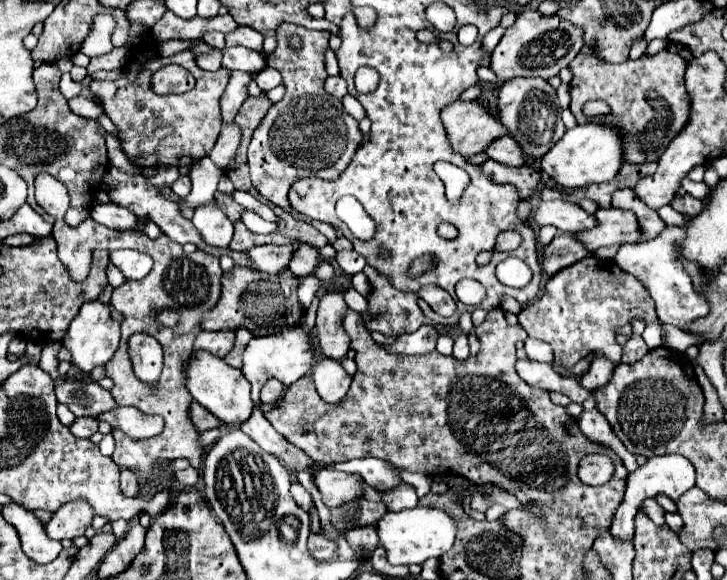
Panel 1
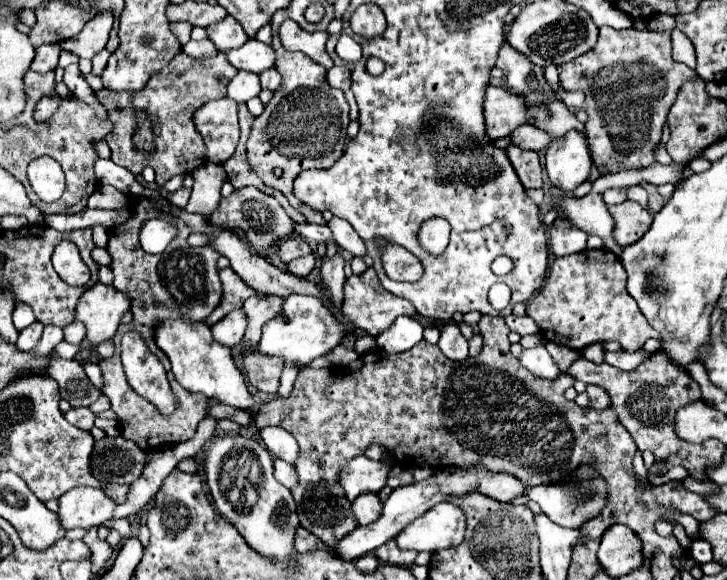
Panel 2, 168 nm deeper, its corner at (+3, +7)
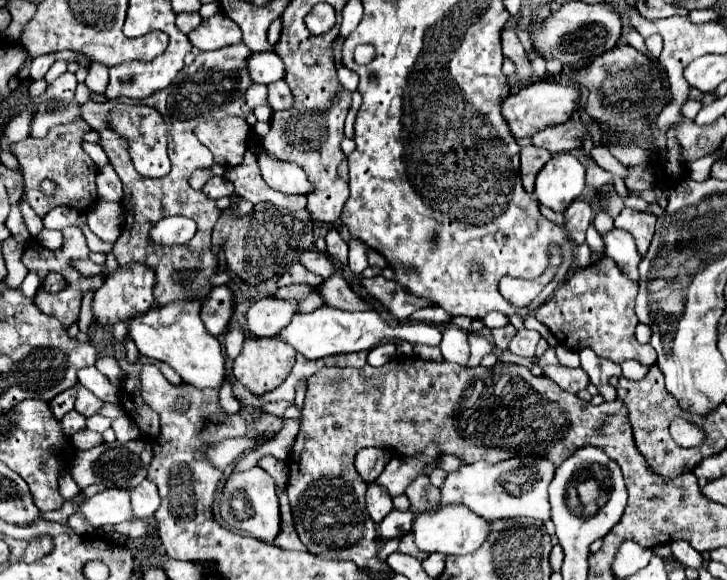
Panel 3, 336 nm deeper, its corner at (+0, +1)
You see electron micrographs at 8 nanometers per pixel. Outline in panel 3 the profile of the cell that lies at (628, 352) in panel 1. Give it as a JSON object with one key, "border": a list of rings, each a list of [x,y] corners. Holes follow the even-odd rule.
{"border":[[[580,350],[580,366],[590,376],[590,382],[598,388],[598,392],[604,396],[606,402],[616,400],[616,388],[608,384],[610,376],[620,376],[620,366],[612,360],[600,358],[592,350]]]}

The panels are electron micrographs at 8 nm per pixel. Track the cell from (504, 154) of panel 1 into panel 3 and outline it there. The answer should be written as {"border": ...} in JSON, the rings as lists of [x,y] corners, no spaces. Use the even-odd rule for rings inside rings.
{"border":[[[570,118],[564,124],[536,132],[532,136],[532,144],[538,148],[546,148],[552,154],[570,152],[578,146],[578,138],[584,138],[586,134],[588,134],[588,128],[582,124],[582,120]]]}

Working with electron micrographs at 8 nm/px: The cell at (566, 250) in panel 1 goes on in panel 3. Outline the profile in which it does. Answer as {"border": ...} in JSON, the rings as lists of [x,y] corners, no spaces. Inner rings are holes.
{"border":[[[578,200],[572,202],[572,206],[568,206],[568,210],[564,212],[564,230],[568,230],[568,238],[578,246],[584,244],[584,236],[586,230],[592,222],[592,208],[588,202]]]}

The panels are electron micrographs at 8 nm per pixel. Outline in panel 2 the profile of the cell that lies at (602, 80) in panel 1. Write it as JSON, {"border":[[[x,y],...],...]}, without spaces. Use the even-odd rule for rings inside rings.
{"border":[[[609,26],[599,28],[597,46],[571,60],[561,64],[559,78],[563,80],[565,90],[583,90],[587,100],[583,110],[587,112],[589,120],[585,124],[587,130],[587,144],[591,148],[591,156],[595,164],[609,166],[611,172],[631,170],[631,168],[647,168],[653,164],[653,150],[661,142],[661,126],[667,120],[669,108],[675,102],[681,86],[687,80],[693,80],[697,74],[695,70],[679,64],[671,58],[671,40],[669,32],[655,32],[650,30],[637,30],[635,28],[615,30]]]}

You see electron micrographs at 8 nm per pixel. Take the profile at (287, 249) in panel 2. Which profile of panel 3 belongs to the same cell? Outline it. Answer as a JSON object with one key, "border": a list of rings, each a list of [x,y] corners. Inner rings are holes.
{"border":[[[306,250],[300,254],[300,260],[298,260],[304,268],[308,268],[310,272],[314,274],[320,274],[322,278],[330,278],[334,274],[334,266],[332,266],[332,260],[328,258],[328,254],[320,254],[318,250]]]}

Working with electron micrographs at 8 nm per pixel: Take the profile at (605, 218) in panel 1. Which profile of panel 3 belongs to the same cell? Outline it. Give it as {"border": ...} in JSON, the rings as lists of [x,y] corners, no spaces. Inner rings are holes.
{"border":[[[624,208],[618,214],[618,218],[614,220],[614,226],[616,228],[624,228],[626,232],[630,232],[634,236],[634,240],[636,240],[638,252],[644,256],[648,246],[650,246],[650,240],[654,236],[656,216],[650,214],[650,212],[636,212],[636,210]]]}

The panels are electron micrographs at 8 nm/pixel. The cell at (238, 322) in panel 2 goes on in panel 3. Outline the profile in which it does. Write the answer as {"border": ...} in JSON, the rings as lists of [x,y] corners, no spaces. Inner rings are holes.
{"border":[[[262,298],[252,304],[246,314],[246,330],[254,338],[272,338],[280,328],[288,326],[294,316],[296,300],[274,300]]]}

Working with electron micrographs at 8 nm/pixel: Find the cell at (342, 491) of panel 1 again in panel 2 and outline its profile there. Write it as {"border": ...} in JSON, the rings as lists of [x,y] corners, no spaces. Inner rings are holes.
{"border":[[[357,456],[349,460],[347,466],[341,470],[341,478],[339,478],[347,498],[355,500],[365,490],[379,492],[387,484],[387,476],[393,466],[395,466],[393,460],[373,462],[367,456]]]}

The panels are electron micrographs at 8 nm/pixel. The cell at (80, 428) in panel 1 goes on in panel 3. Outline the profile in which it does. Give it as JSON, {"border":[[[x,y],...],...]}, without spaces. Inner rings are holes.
{"border":[[[72,410],[72,412],[68,412],[68,414],[62,418],[62,426],[64,426],[64,434],[72,436],[74,432],[86,428],[86,416],[82,416],[80,412]]]}

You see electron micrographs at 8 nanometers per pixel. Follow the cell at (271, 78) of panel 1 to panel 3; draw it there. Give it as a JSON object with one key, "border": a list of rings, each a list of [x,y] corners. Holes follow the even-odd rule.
{"border":[[[284,80],[272,82],[268,86],[268,104],[272,106],[272,110],[286,110],[292,104],[292,94]]]}

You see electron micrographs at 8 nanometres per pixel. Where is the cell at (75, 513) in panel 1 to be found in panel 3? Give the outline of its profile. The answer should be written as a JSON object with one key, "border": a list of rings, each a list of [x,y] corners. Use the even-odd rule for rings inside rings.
{"border":[[[108,488],[92,498],[86,498],[76,512],[94,528],[120,524],[132,518],[130,496],[120,488]]]}

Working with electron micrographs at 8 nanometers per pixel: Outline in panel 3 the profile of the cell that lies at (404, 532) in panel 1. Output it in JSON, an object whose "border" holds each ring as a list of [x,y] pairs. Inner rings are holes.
{"border":[[[444,506],[444,510],[438,510],[436,514],[420,514],[420,518],[414,522],[412,536],[418,550],[426,554],[440,552],[440,554],[464,556],[480,548],[480,544],[488,536],[488,530],[490,530],[488,520],[472,514],[466,506]]]}

